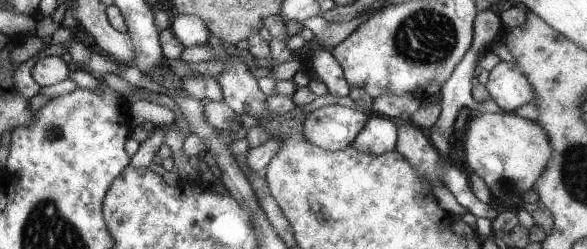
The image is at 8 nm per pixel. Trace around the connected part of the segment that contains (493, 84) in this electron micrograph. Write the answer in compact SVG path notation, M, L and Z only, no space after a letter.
M501 61L488 71L485 87L490 98L503 112L513 112L523 103L532 103L534 91L517 65Z

